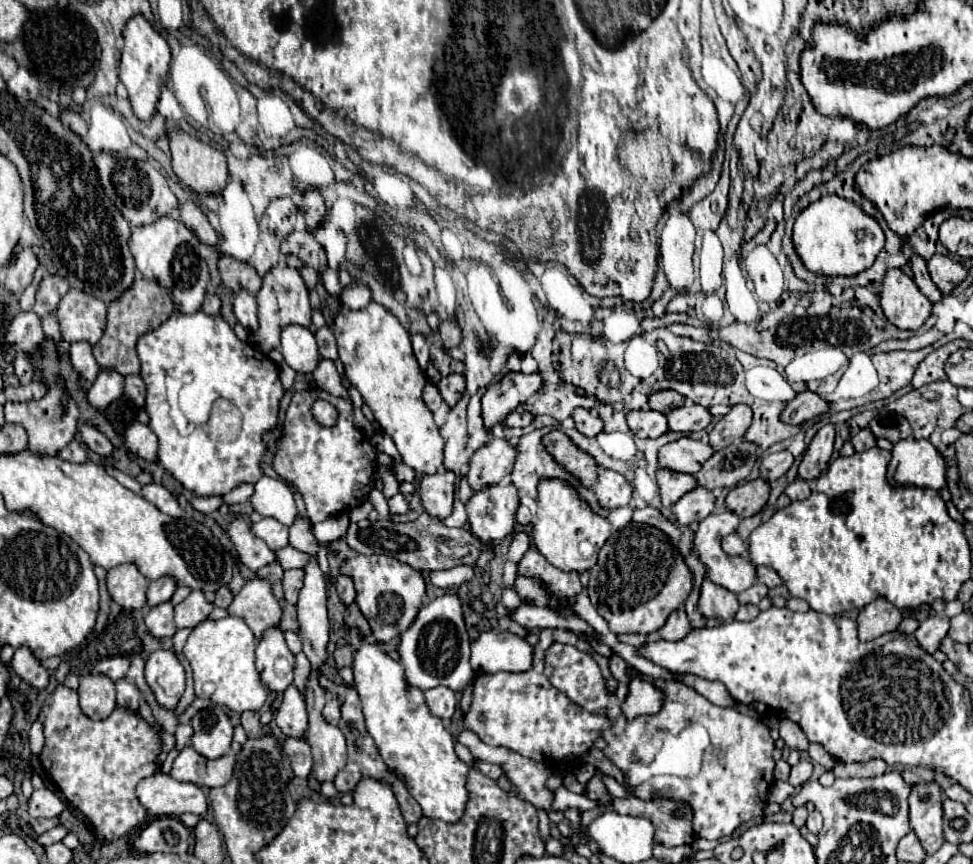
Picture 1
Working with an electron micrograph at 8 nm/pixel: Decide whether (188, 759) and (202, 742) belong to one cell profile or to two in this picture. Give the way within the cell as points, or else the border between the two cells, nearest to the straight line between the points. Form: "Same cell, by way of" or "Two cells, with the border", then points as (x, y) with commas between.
Two cells, with the border (189, 744), (199, 755), (203, 755), (207, 759), (218, 759), (223, 755), (231, 753)

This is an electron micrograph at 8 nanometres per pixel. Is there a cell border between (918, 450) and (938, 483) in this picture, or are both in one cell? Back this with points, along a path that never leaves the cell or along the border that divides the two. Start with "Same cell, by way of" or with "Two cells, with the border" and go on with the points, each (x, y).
Same cell, by way of (919, 459), (934, 459)

